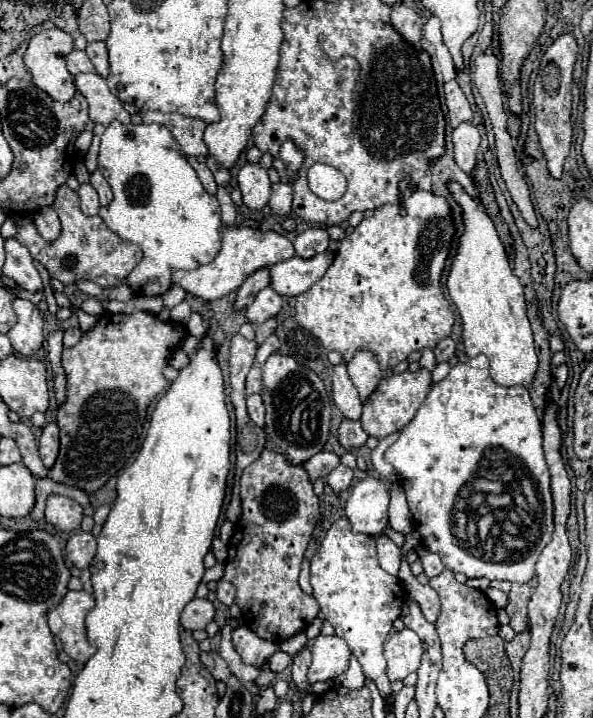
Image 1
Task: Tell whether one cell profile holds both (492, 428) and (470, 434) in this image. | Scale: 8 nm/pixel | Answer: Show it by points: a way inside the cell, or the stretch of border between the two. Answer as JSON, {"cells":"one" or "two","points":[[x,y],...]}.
{"cells":"one","points":[[479,427]]}

